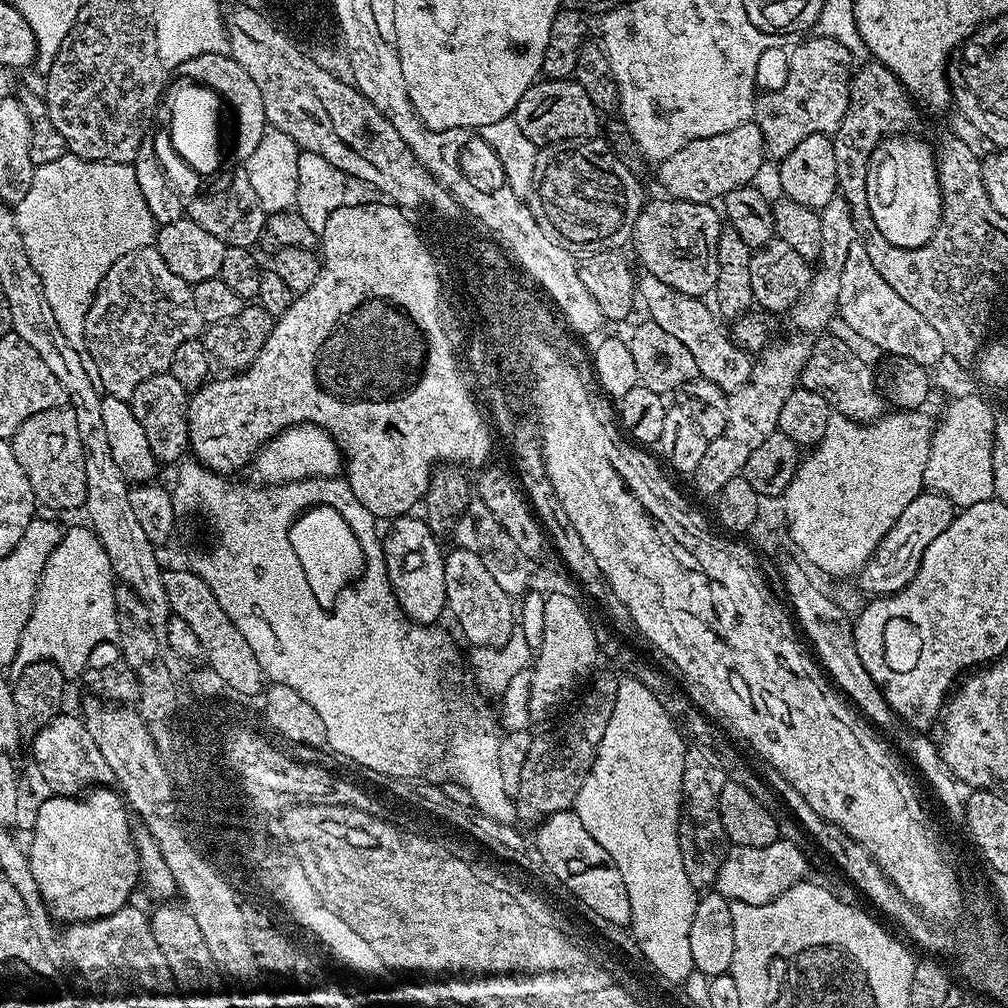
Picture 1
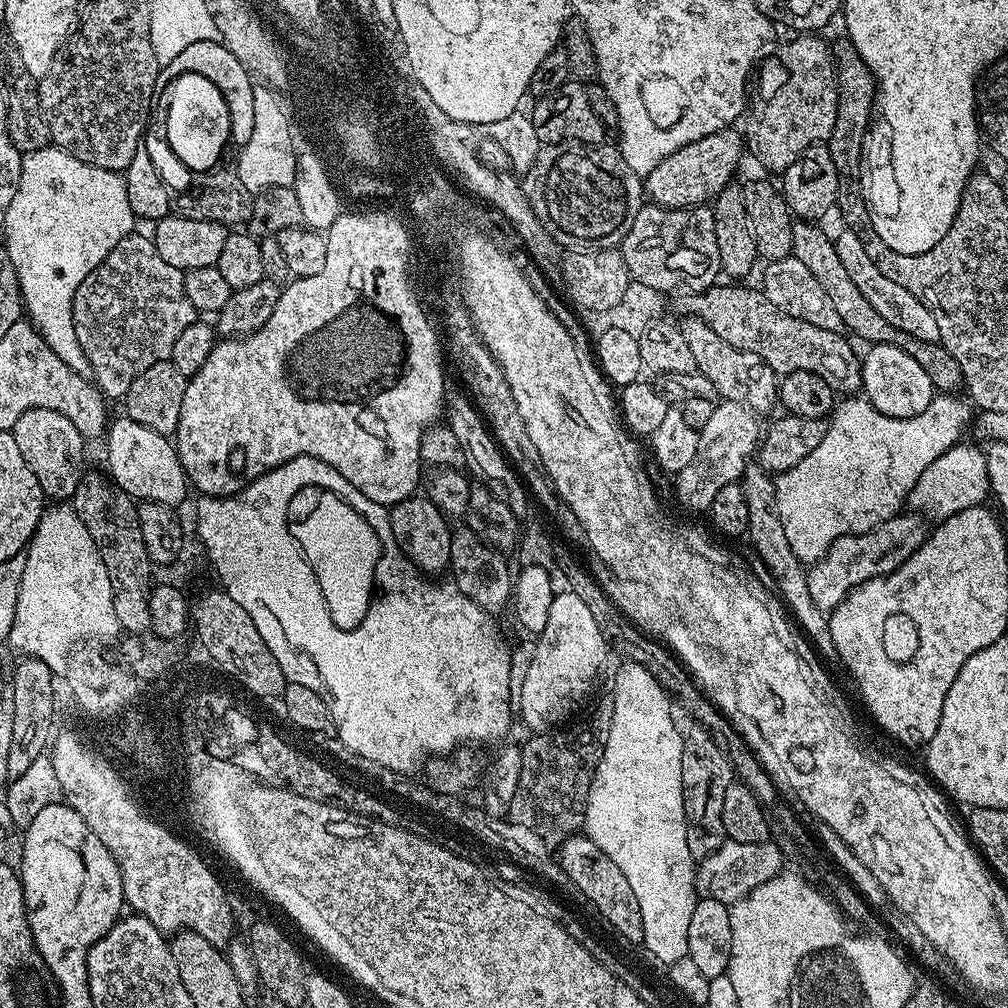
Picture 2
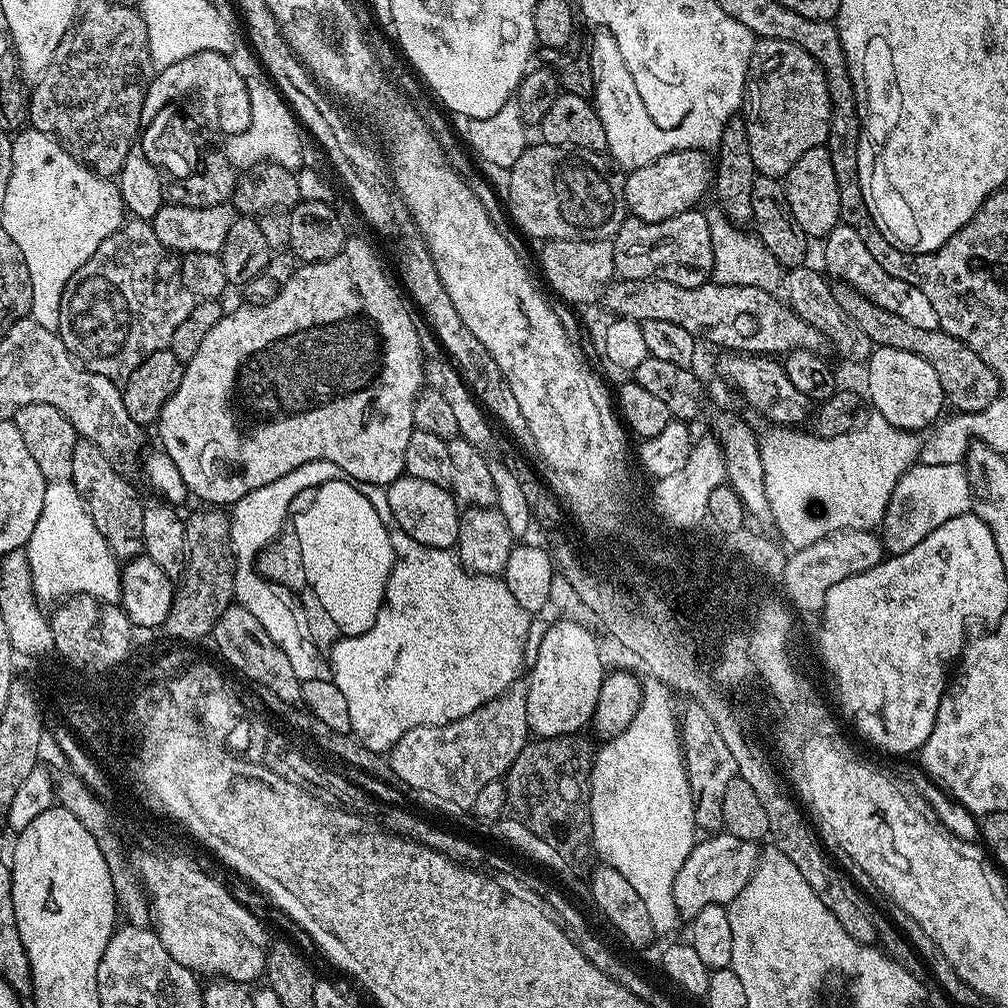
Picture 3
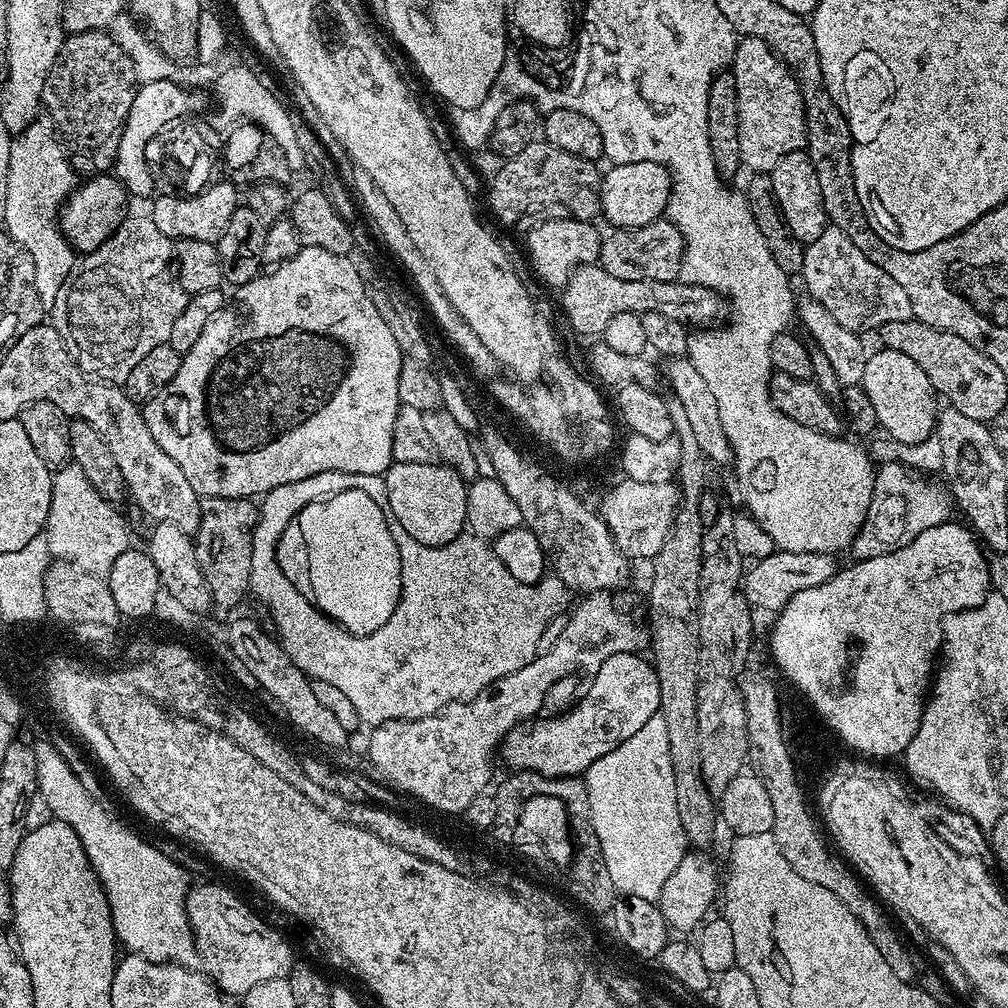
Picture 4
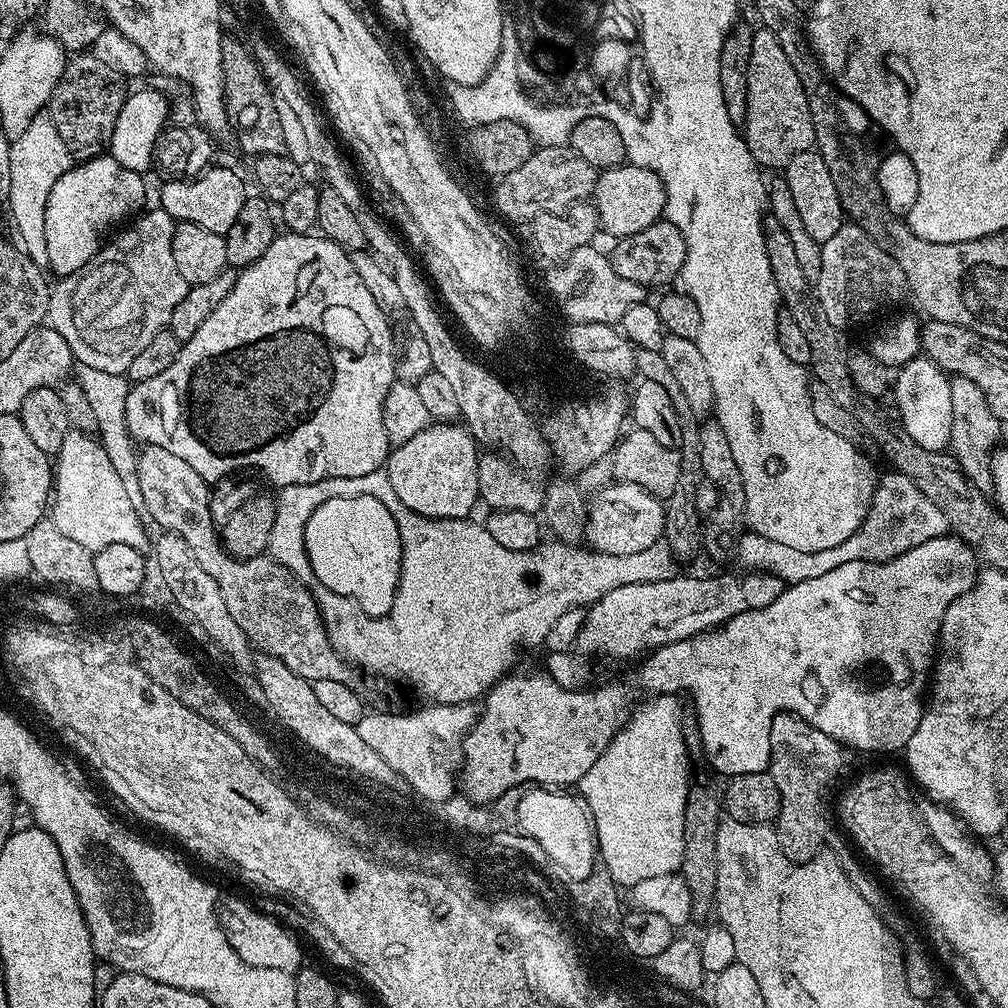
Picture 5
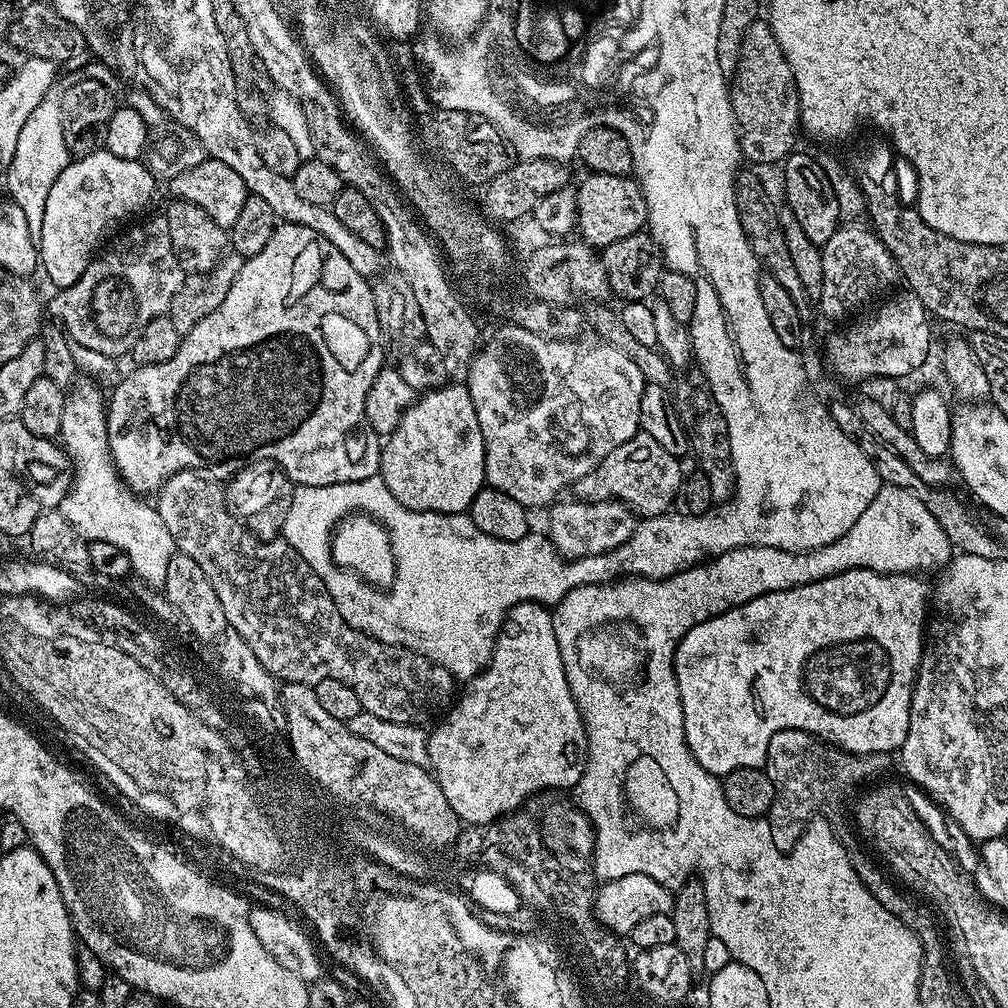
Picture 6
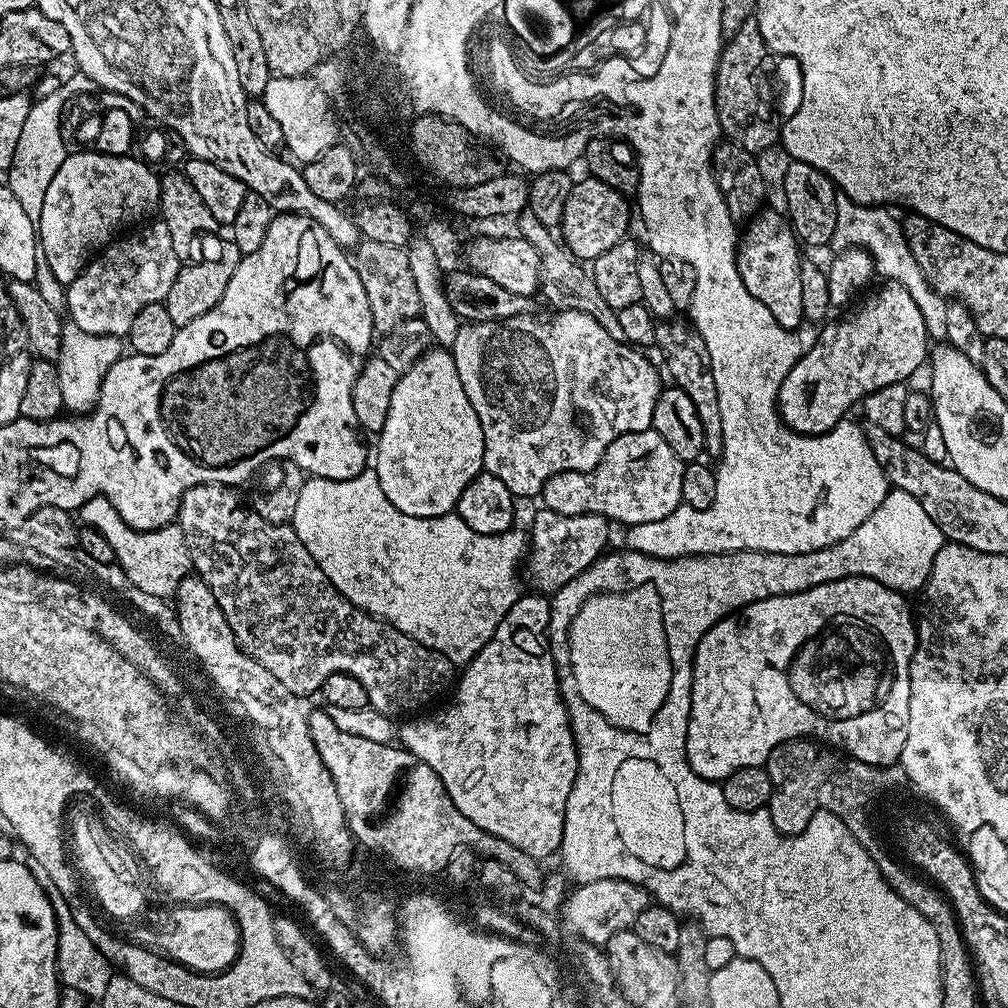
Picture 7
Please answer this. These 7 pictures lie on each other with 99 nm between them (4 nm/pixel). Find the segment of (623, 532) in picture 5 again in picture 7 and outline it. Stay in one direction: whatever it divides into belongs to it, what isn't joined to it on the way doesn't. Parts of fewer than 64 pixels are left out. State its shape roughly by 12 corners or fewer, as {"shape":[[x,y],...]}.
{"shape":[[546,507],[532,520],[528,580],[555,594],[605,555],[610,521]]}

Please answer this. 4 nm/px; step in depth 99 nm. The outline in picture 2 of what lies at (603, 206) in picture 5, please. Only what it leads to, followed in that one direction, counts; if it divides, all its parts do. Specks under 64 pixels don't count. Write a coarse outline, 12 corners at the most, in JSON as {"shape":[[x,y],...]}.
{"shape":[[715,132],[655,161],[643,181],[660,208],[709,203],[733,183],[746,144]]}

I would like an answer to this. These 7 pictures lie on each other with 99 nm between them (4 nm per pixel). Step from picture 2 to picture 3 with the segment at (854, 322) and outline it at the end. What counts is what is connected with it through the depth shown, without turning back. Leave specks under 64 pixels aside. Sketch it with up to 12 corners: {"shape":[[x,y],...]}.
{"shape":[[833,283],[875,347],[929,362],[959,413],[999,399],[997,375],[960,339],[915,327]]}

